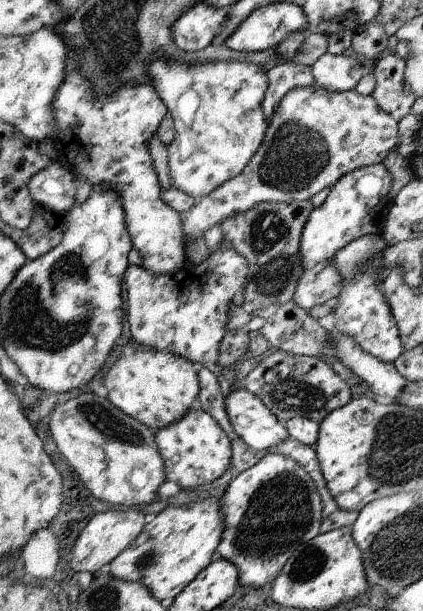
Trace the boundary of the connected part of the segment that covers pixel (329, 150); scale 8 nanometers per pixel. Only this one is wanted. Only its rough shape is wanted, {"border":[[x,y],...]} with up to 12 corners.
{"border":[[293,88],[244,172],[181,212],[185,244],[383,163],[398,122],[355,89]]}

